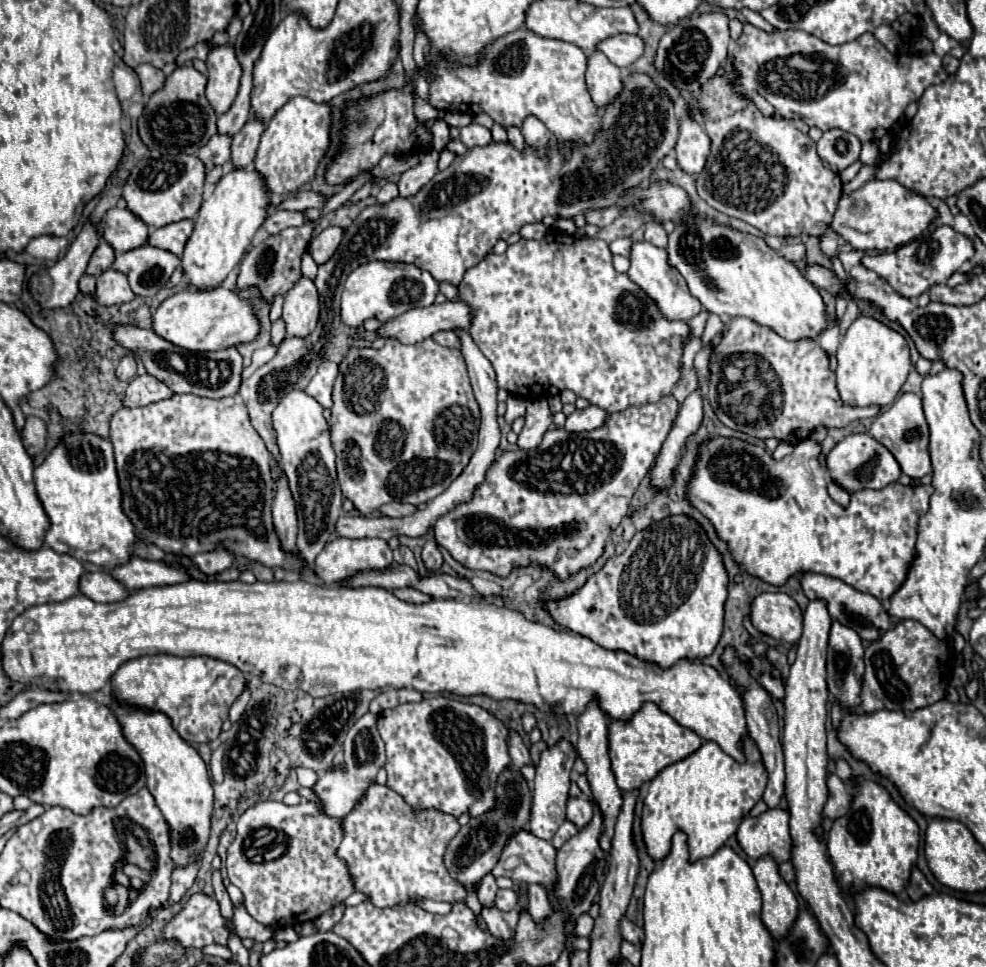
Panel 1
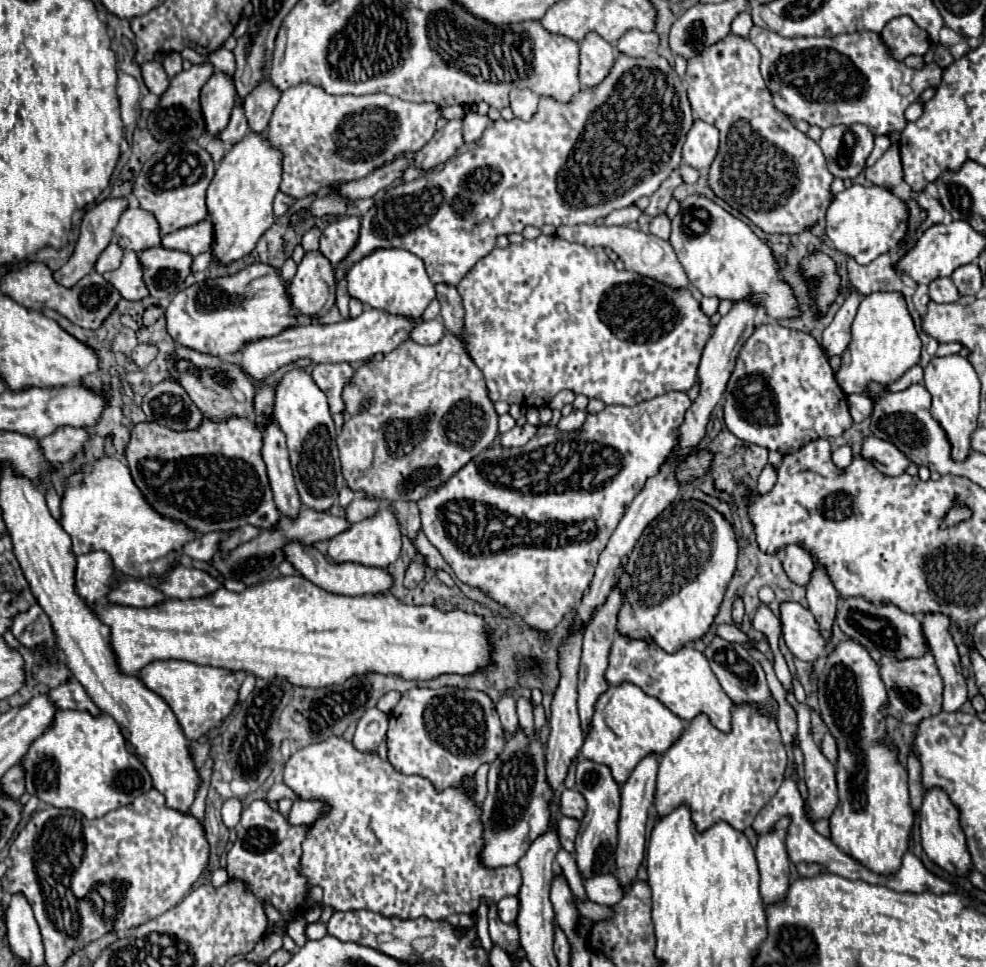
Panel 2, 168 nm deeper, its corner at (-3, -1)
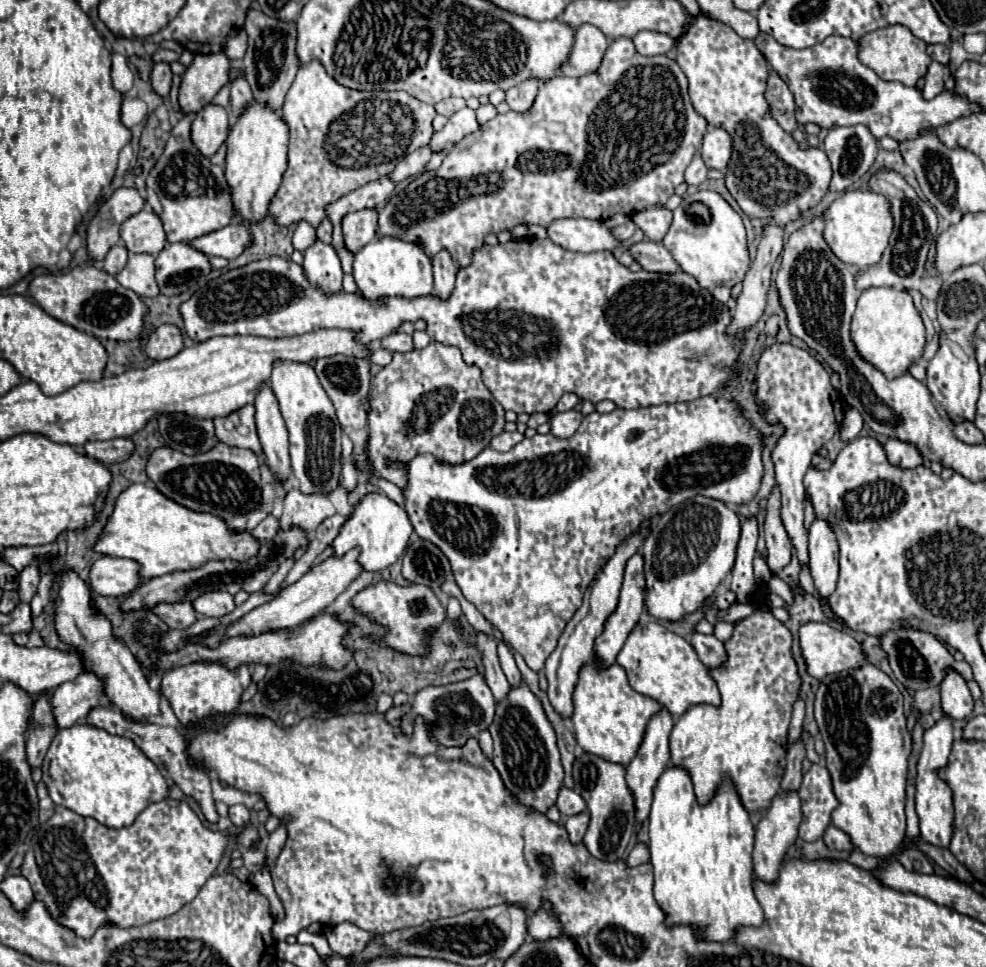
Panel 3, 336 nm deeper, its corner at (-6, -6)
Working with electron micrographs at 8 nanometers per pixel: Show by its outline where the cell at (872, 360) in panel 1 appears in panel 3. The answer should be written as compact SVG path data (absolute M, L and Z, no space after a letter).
M876 287L862 291L856 313L852 317L850 335L856 345L856 353L888 375L888 379L904 375L908 367L922 357L924 351L924 325L912 303L912 297L904 289Z

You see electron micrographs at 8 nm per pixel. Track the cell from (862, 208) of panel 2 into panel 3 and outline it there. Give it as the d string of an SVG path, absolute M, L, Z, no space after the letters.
M868 189L846 191L824 211L824 215L824 239L842 263L858 265L860 269L864 269L880 261L880 255L888 247L888 237L892 235L894 227L892 211L888 211L888 201L884 199L884 195L878 195Z

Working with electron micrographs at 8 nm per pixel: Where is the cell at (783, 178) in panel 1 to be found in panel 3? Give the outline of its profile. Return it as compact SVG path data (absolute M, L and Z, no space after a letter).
M698 15L678 41L674 59L688 77L694 109L708 125L722 127L732 135L732 157L724 179L740 209L752 219L766 219L786 227L798 221L798 213L816 207L828 193L830 161L822 149L798 149L794 137L772 119L764 99L768 63L754 41L742 39L732 27L712 17Z

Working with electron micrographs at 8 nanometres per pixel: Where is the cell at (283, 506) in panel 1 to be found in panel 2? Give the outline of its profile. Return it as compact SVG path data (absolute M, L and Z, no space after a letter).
M269 418L263 426L263 462L267 466L267 476L271 482L273 498L277 504L277 510L287 518L297 518L297 512L301 508L301 500L295 488L293 470L289 464L289 452L285 444L285 434L277 426L275 418Z

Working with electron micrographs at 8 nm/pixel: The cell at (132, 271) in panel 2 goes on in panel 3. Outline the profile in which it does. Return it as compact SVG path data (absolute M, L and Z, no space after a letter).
M130 255L126 267L116 275L116 281L140 297L156 297L160 293L154 279L152 255Z

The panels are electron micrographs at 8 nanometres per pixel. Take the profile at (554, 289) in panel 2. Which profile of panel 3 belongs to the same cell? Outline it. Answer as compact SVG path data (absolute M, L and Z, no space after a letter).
M534 237L496 247L484 245L474 253L470 267L458 269L456 287L448 301L428 295L416 299L390 297L374 303L344 291L324 295L306 281L300 265L280 257L268 257L222 273L206 291L196 291L184 301L180 315L184 319L186 337L196 343L216 335L292 337L324 327L352 329L358 333L358 341L372 343L390 335L402 321L414 323L422 317L428 323L426 333L430 337L444 345L458 347L468 365L480 367L484 385L504 409L528 415L550 413L566 391L590 403L610 399L622 409L694 401L716 393L720 381L732 375L738 361L738 339L724 335L730 323L728 307L714 299L712 309L712 293L702 289L692 275L682 271L674 275L632 273L622 267L610 251L564 251L564 247L556 247L550 239Z

